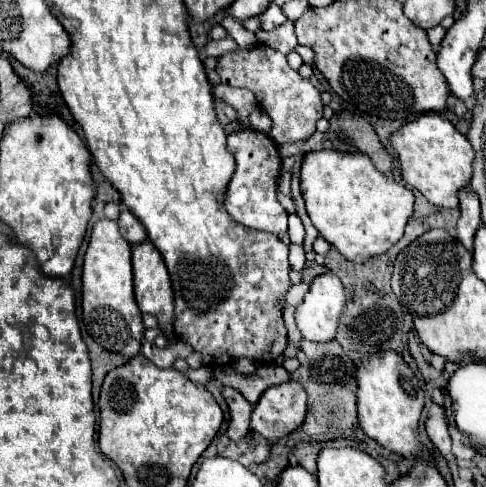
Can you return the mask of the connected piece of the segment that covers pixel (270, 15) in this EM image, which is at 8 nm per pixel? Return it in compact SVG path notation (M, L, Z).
M270 4L270 8L264 14L260 14L260 28L266 32L278 28L284 22L286 22L286 16L282 14L282 8L276 4Z

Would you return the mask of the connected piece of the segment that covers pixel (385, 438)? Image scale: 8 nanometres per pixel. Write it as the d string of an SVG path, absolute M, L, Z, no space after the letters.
M388 350L364 358L356 370L356 382L358 422L364 434L374 438L386 450L396 452L404 458L412 458L420 450L416 430L424 406L424 392L414 372L408 368L400 354Z

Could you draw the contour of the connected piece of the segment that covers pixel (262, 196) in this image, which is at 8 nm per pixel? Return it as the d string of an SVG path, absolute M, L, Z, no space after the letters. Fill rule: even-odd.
M238 130L228 134L228 150L236 160L234 174L226 186L224 208L242 226L264 230L270 234L280 234L288 230L288 214L276 200L278 176L280 176L280 156L276 144L262 132Z

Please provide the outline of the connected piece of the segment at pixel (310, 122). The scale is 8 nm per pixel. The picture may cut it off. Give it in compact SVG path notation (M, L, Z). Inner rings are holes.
M256 44L248 50L238 48L236 52L224 54L220 58L216 72L222 78L222 84L234 88L248 88L256 96L260 110L264 110L272 118L270 138L276 144L308 140L316 132L316 122L322 118L324 108L320 92L312 86L310 80L302 78L296 70L290 68L284 54L272 50L266 44Z

